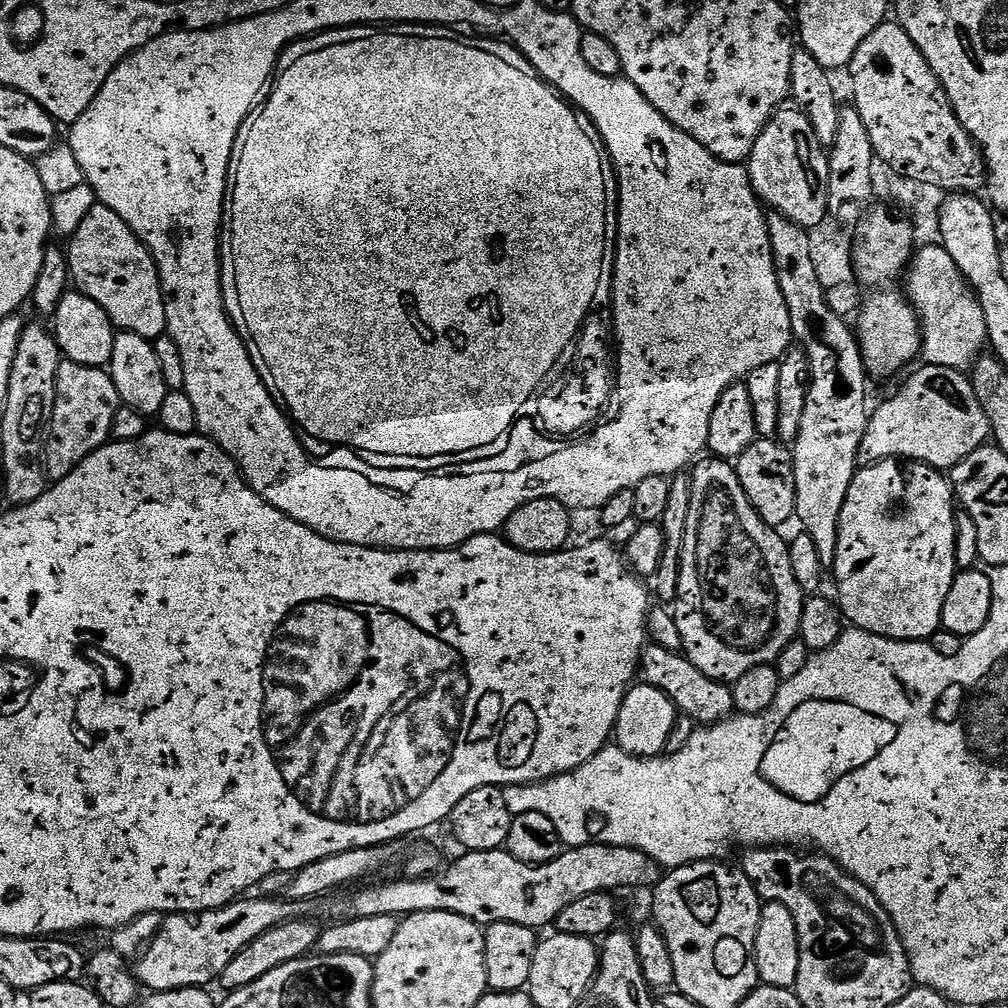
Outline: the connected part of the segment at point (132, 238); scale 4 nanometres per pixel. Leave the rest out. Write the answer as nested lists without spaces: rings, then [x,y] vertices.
[[[96,203],[67,241],[68,270],[75,287],[85,292],[111,318],[117,329],[155,341],[168,327],[160,275],[148,247],[105,204]]]

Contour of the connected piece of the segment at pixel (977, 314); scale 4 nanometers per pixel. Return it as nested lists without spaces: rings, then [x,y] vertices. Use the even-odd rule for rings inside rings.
[[[933,242],[913,253],[904,283],[905,293],[920,319],[921,359],[930,365],[967,369],[987,345],[986,322],[964,276],[943,245]]]

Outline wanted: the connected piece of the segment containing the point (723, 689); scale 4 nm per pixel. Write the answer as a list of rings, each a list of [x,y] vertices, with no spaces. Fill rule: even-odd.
[[[649,643],[642,657],[642,680],[662,689],[672,699],[677,713],[695,720],[697,725],[716,724],[733,715],[731,687],[719,684],[714,678],[706,678],[706,674],[702,674],[702,670],[698,670],[698,666],[691,664],[687,656],[680,652]]]

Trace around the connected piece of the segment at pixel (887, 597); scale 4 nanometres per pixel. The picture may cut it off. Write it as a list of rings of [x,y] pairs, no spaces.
[[[882,460],[879,464],[861,467],[852,479],[850,490],[846,494],[846,502],[842,506],[842,514],[838,522],[838,546],[836,547],[836,592],[840,595],[838,607],[847,623],[853,628],[861,628],[870,634],[885,636],[891,640],[931,641],[935,632],[941,631],[942,606],[946,606],[946,594],[950,594],[950,586],[958,571],[956,566],[956,517],[958,504],[954,499],[954,489],[949,477],[943,471],[932,468],[929,464],[913,463],[912,476],[904,468],[900,460]]]

